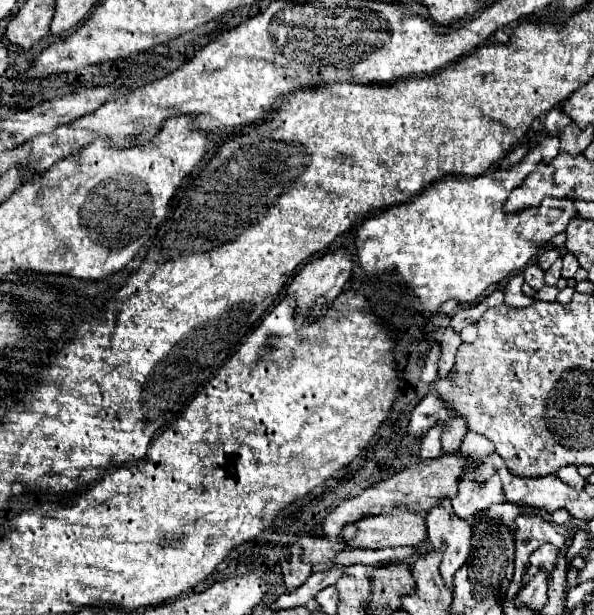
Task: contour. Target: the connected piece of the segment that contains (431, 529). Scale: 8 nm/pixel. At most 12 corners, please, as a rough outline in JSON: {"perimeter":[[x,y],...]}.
{"perimeter":[[451,502],[427,512],[433,550],[443,548],[441,576],[453,576],[473,554],[473,526]]}

